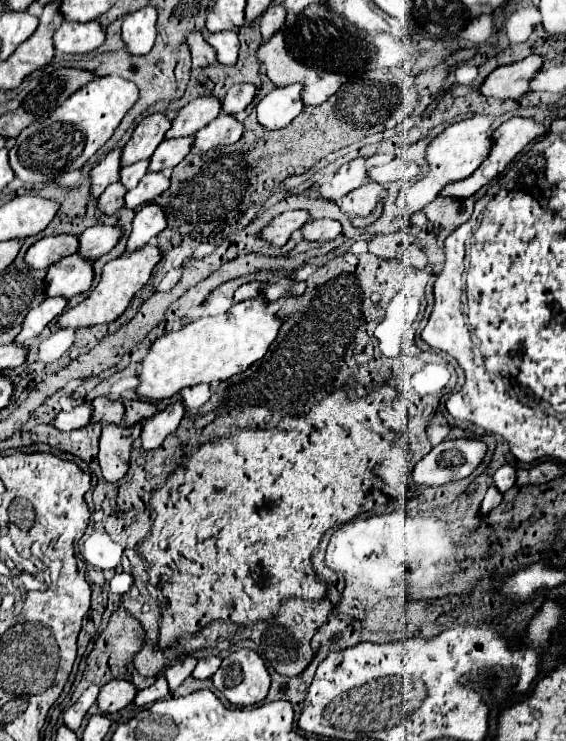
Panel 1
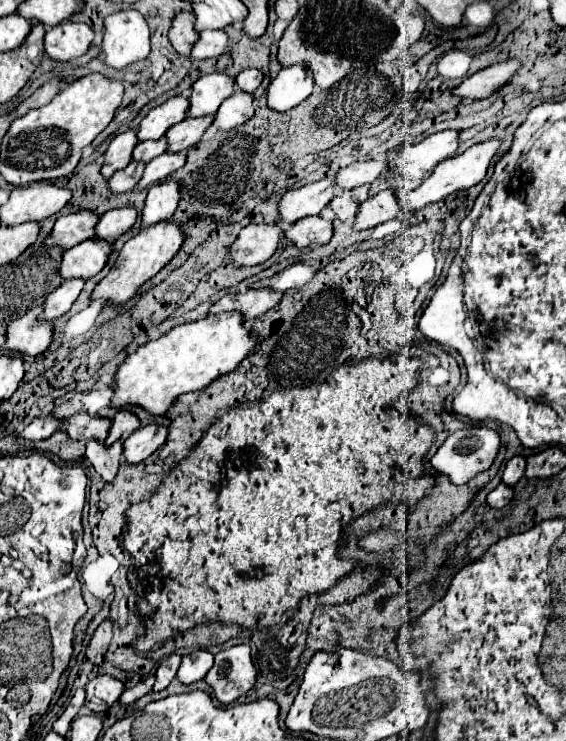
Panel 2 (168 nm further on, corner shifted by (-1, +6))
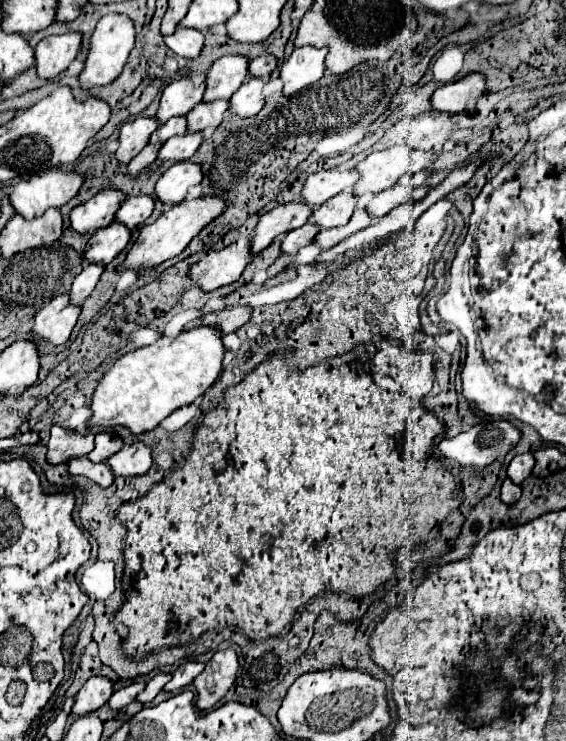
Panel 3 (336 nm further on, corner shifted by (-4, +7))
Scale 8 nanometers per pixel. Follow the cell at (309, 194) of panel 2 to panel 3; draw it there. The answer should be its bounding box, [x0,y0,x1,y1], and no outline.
[250,202,312,254]

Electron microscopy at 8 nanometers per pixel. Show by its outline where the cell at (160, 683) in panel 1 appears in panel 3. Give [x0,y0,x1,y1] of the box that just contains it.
[108,682,146,710]

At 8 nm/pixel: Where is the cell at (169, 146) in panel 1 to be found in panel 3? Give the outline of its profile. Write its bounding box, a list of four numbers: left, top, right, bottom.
[188,100,228,132]

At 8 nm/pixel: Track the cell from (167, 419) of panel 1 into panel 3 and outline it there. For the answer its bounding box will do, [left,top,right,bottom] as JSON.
[106,442,152,476]

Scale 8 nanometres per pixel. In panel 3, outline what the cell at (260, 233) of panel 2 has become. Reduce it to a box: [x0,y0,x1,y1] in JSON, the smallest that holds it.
[186,244,252,292]

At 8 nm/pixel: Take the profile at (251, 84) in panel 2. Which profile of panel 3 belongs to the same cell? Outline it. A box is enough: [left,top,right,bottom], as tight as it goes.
[250,54,276,78]

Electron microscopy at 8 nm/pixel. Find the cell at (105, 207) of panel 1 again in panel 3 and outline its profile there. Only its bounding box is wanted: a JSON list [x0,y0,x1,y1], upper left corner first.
[128,144,162,176]

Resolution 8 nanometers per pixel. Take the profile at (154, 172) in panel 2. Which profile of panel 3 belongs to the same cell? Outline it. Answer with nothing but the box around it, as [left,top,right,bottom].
[158,132,202,162]

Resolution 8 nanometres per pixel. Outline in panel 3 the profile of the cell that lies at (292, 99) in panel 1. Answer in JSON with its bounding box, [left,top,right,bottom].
[280,46,328,96]

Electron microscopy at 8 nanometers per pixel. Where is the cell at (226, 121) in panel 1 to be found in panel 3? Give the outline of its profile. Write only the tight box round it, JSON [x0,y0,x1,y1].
[230,78,264,118]

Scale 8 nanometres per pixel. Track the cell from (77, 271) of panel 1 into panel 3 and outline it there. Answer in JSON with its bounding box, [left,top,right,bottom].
[86,220,130,264]

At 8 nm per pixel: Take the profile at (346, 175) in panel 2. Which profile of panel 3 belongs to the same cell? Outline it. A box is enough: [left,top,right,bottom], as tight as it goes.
[300,170,358,208]

